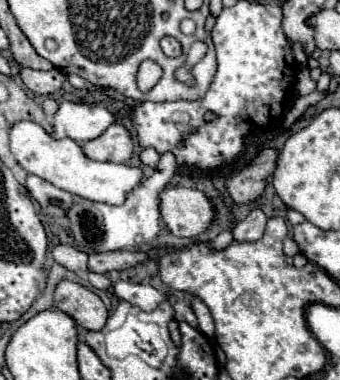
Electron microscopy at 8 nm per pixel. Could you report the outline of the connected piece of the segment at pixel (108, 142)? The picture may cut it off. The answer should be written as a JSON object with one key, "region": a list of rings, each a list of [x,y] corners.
{"region":[[[120,123],[110,125],[100,137],[82,143],[82,151],[88,159],[94,161],[112,161],[112,163],[126,163],[132,157],[134,143],[130,133]]]}

